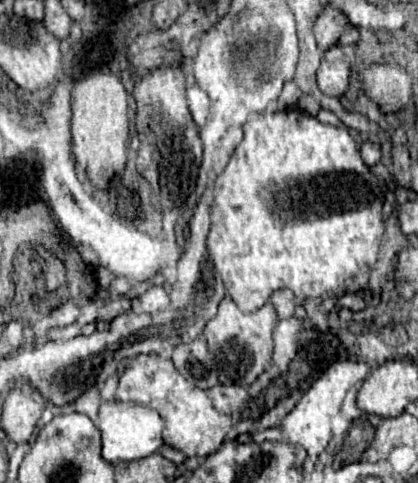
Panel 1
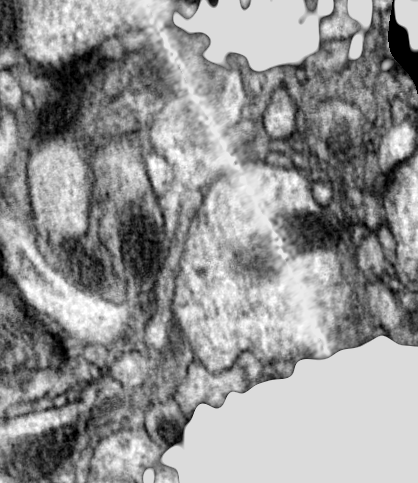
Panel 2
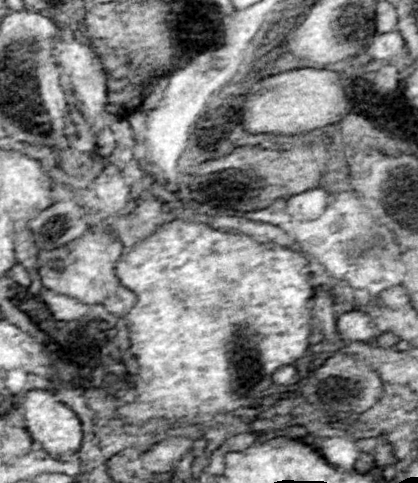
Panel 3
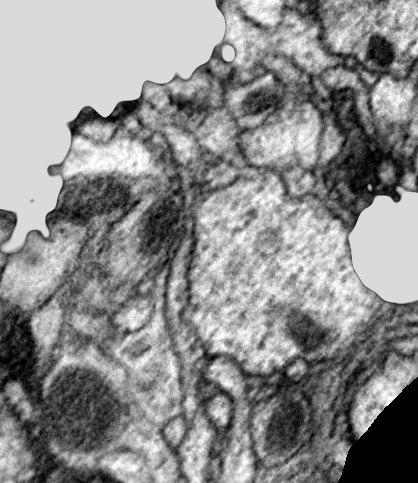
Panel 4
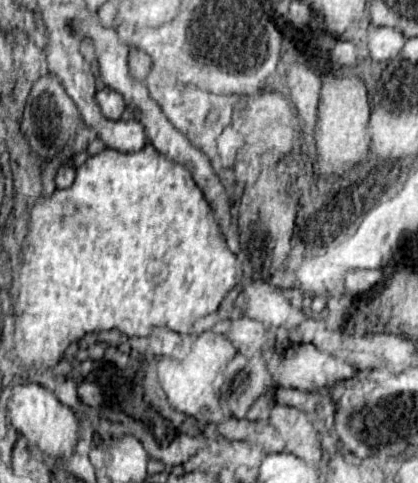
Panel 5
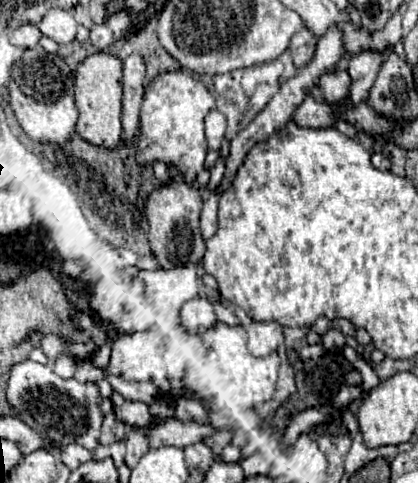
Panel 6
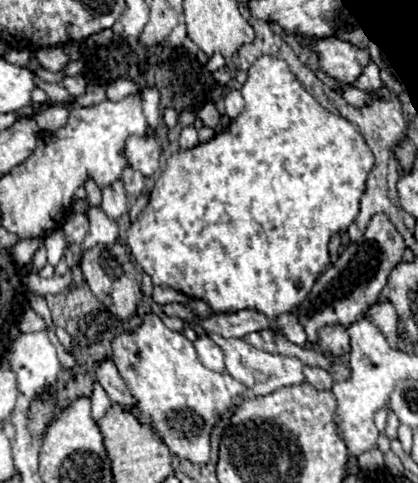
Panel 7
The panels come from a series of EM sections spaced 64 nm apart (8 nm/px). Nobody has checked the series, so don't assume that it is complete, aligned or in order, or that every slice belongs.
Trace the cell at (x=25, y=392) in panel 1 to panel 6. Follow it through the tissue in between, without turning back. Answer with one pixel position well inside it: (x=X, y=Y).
(x=28, y=481)

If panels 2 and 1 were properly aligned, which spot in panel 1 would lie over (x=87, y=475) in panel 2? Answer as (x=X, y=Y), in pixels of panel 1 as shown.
(x=111, y=405)

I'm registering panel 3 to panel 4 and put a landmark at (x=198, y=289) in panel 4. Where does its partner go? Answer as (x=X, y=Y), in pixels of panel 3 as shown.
(x=256, y=254)

